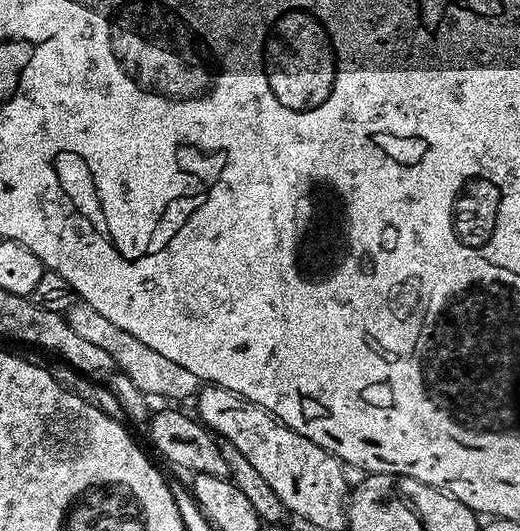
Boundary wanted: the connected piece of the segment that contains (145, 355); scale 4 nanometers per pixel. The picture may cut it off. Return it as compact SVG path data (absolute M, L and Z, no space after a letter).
M76 299L73 307L67 309L65 316L69 327L73 327L73 331L79 337L101 347L113 359L115 369L129 379L133 379L135 386L146 393L148 398L168 397L171 400L168 402L183 403L179 401L185 400L186 397L194 398L198 394L201 382L197 375L193 375L193 371L173 363L173 359L165 359L165 355L153 351L153 347L145 347L145 343L141 343L141 339L129 335L129 331L125 331L121 327L113 327L113 322L105 319L105 315L101 315L101 311L89 307L89 303Z

